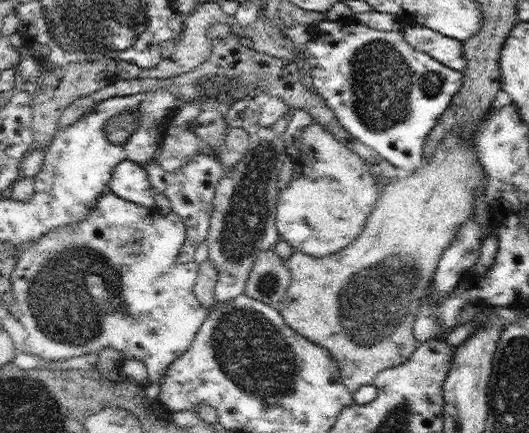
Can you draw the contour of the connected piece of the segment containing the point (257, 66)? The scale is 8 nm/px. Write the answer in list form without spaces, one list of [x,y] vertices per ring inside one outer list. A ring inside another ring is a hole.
[[[215,23],[209,27],[207,38],[212,41],[211,55],[204,63],[201,63],[194,71],[174,76],[173,78],[138,78],[131,80],[116,79],[110,85],[103,87],[92,93],[77,99],[72,105],[69,105],[59,116],[57,131],[60,128],[70,127],[76,123],[77,118],[83,116],[90,108],[97,106],[101,101],[113,97],[124,97],[134,95],[136,93],[146,93],[148,91],[171,91],[176,97],[187,103],[199,103],[204,109],[205,107],[216,107],[220,103],[232,104],[240,99],[262,100],[265,98],[278,98],[284,100],[291,110],[303,109],[308,110],[312,116],[313,122],[324,127],[337,141],[340,141],[346,148],[363,155],[362,159],[368,171],[374,176],[389,176],[394,173],[392,165],[388,164],[372,147],[365,146],[348,134],[344,127],[341,127],[337,115],[328,107],[325,99],[313,89],[308,89],[302,84],[298,78],[301,71],[296,63],[286,58],[277,58],[266,55],[265,53],[256,51],[255,48],[248,48],[240,43],[237,35],[230,26],[225,23]],[[259,79],[265,83],[267,87],[265,92],[255,90]],[[259,93],[263,93],[262,97]],[[256,95],[256,96],[255,96]]]

